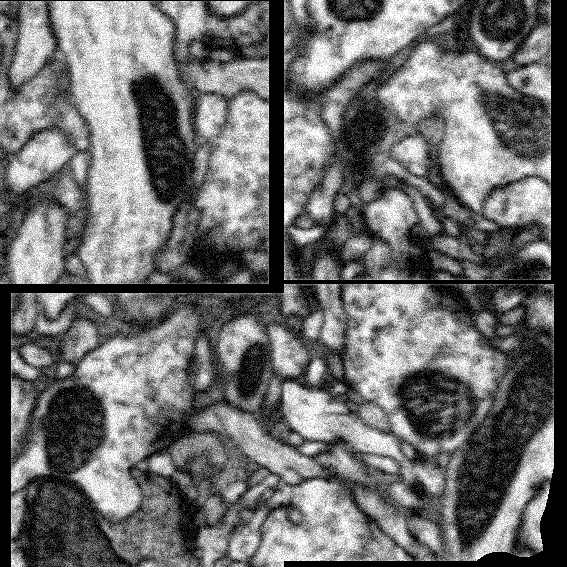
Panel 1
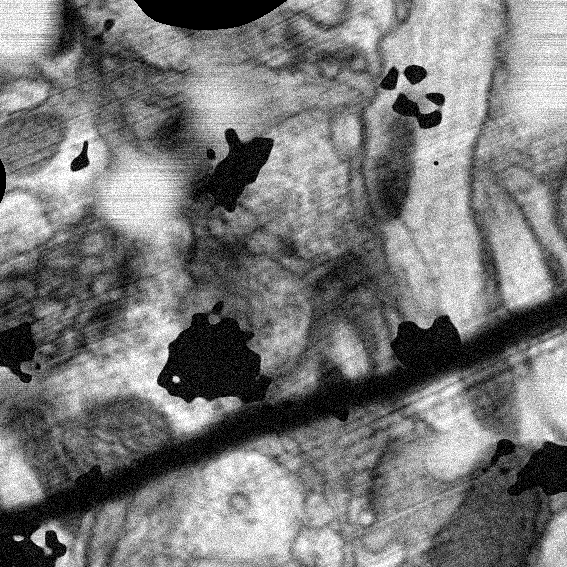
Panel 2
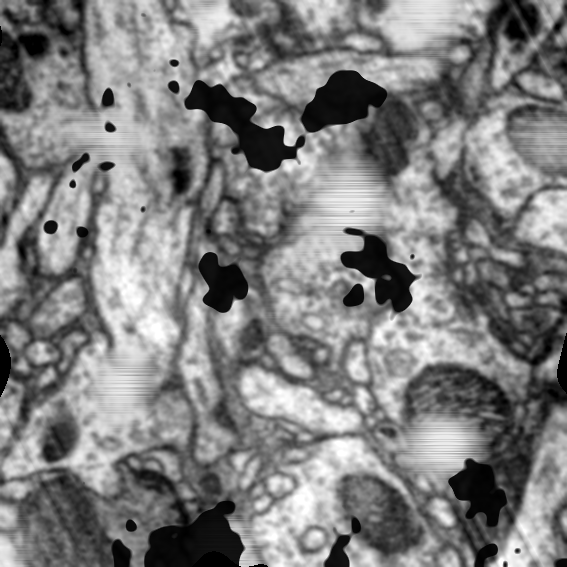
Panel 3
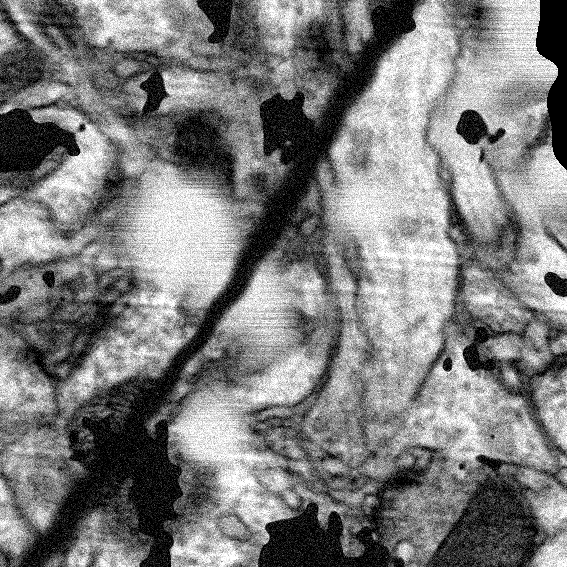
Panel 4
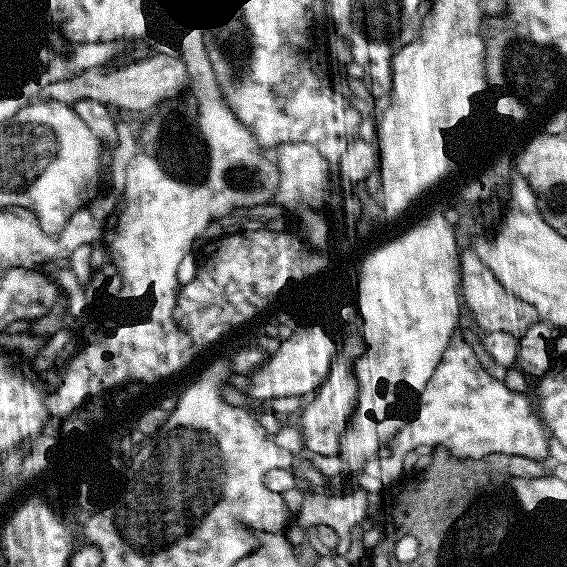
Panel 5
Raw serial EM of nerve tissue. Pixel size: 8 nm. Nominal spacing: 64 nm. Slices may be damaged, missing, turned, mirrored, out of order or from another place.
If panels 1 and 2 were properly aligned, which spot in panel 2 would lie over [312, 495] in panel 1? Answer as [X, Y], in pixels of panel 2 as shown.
[226, 463]

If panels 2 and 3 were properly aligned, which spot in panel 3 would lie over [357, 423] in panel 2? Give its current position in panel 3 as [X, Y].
[195, 459]

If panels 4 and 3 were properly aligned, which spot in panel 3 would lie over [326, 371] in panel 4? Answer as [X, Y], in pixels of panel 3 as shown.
[225, 381]

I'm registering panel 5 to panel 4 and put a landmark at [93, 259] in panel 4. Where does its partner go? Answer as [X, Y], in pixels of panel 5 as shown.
[86, 261]

